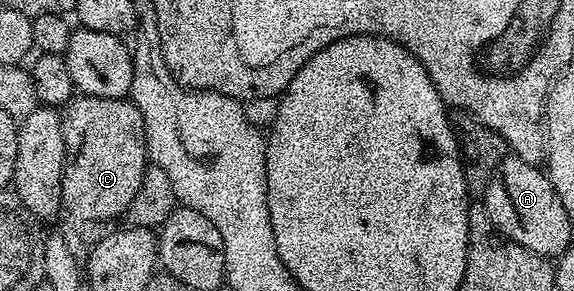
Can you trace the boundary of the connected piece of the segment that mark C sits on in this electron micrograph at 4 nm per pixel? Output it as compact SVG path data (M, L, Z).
M75 95L61 113L66 147L62 207L78 220L125 217L148 167L146 127L133 100Z

